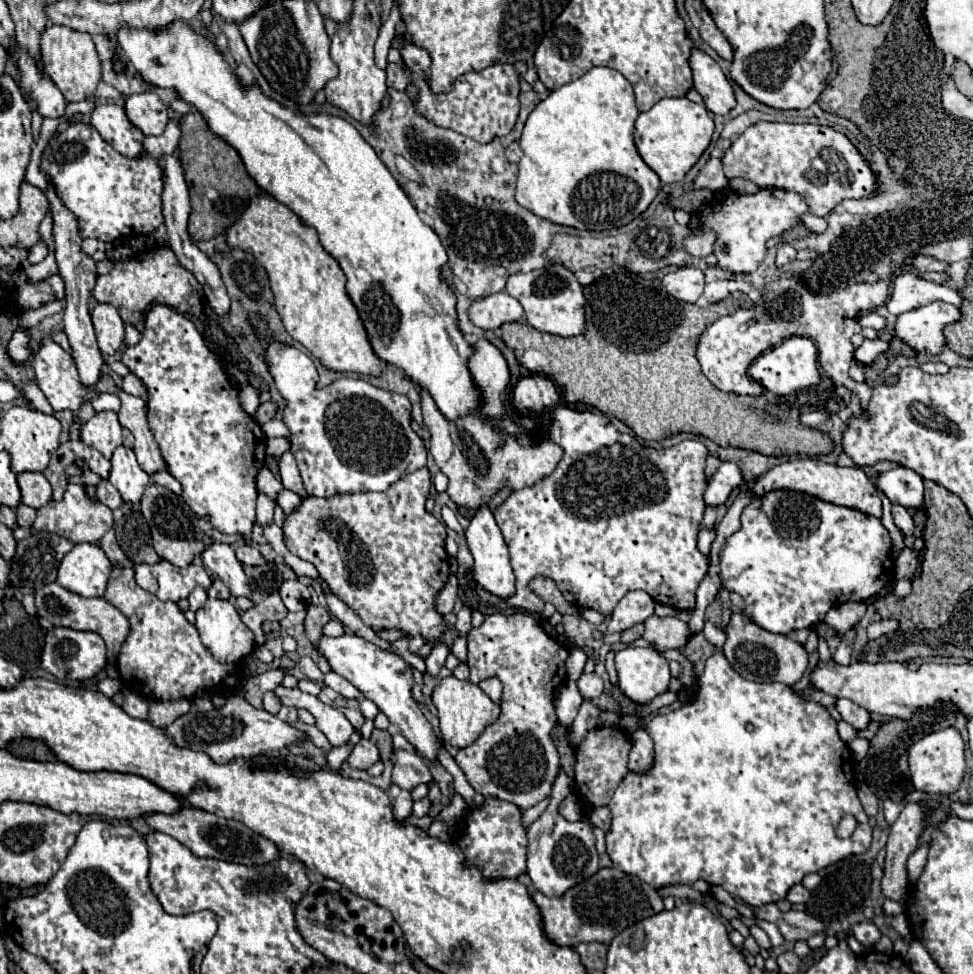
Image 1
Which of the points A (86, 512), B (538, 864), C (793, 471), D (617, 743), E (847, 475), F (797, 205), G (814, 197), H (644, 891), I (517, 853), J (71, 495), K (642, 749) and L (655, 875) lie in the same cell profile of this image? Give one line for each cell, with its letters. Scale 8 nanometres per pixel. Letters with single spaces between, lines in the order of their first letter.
A J
B
C E
D
F
G
H
I
K
L

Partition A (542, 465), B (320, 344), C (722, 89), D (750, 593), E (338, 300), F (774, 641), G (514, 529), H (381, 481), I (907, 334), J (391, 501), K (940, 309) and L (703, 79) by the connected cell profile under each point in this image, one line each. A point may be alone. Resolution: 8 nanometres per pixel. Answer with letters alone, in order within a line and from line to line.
A
B E
C L
D
F
G
H
I K
J

